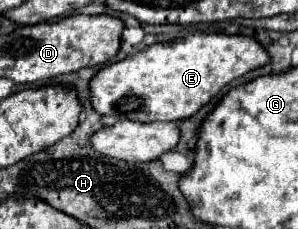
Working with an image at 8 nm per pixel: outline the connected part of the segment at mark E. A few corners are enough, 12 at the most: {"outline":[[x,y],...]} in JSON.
{"outline":[[191,33],[99,69],[99,115],[177,123],[265,63],[253,37]]}

